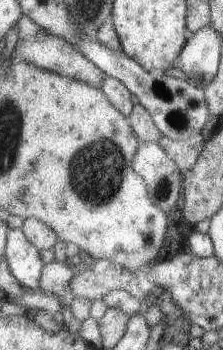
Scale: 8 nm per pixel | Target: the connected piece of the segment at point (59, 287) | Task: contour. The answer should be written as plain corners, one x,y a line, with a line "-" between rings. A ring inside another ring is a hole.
53,262
46,263
43,266
43,274
41,274
41,282
39,282
39,288
43,291
47,291
55,294
58,298
61,298
64,302
68,302
71,297
71,285
69,290
69,282
75,275
77,269
72,268
68,263

